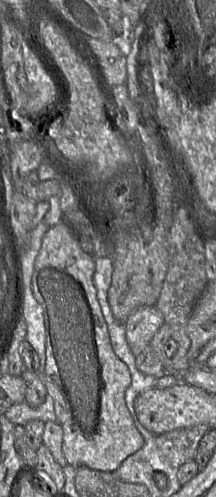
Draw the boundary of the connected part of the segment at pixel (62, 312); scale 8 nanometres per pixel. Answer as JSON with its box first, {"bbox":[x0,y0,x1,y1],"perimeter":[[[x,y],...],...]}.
{"bbox":[32,222,144,472],"perimeter":[[[60,222],[53,227],[50,227],[42,238],[41,248],[34,263],[32,291],[35,299],[41,304],[43,309],[46,353],[45,374],[53,383],[57,385],[65,400],[64,417],[61,419],[61,426],[63,429],[63,455],[67,463],[74,467],[86,466],[93,470],[114,472],[120,467],[122,462],[127,457],[143,447],[144,438],[136,428],[126,404],[125,393],[131,385],[131,375],[127,365],[117,357],[111,346],[107,324],[101,312],[100,305],[97,300],[97,291],[93,283],[94,272],[94,258],[82,250],[78,239],[71,231],[70,227],[66,223]]]}

